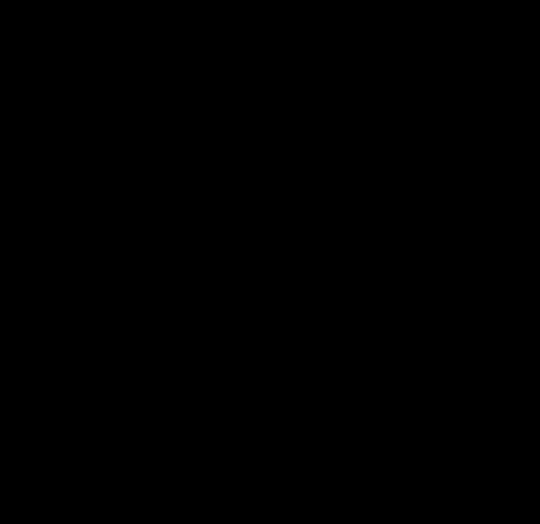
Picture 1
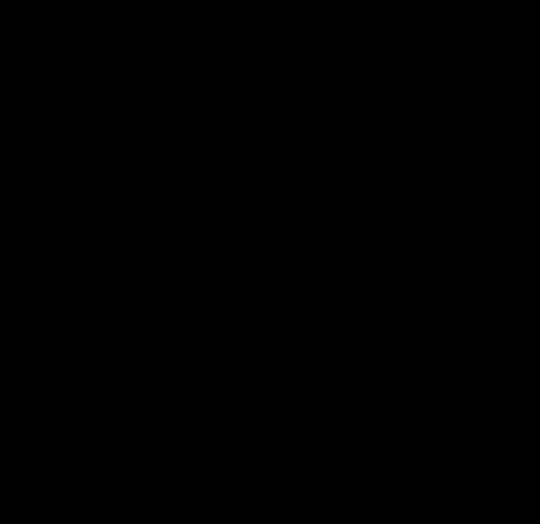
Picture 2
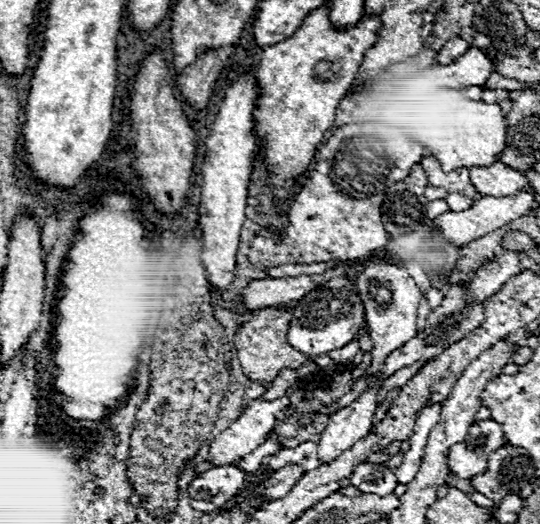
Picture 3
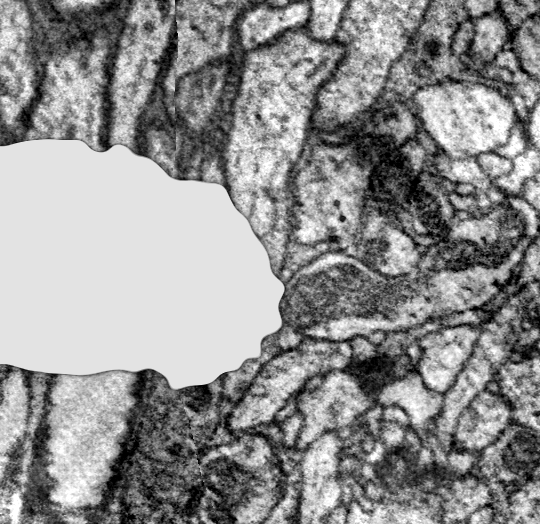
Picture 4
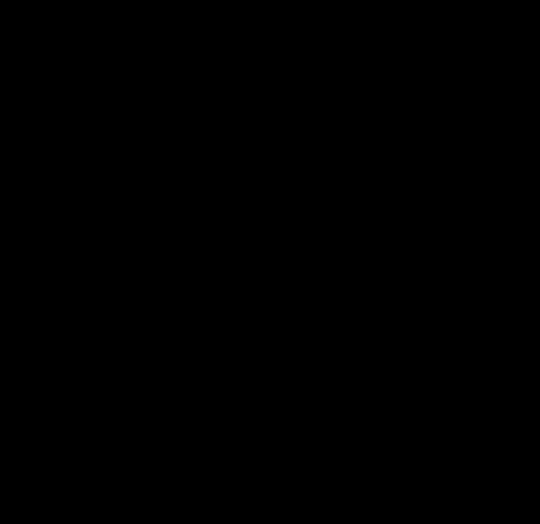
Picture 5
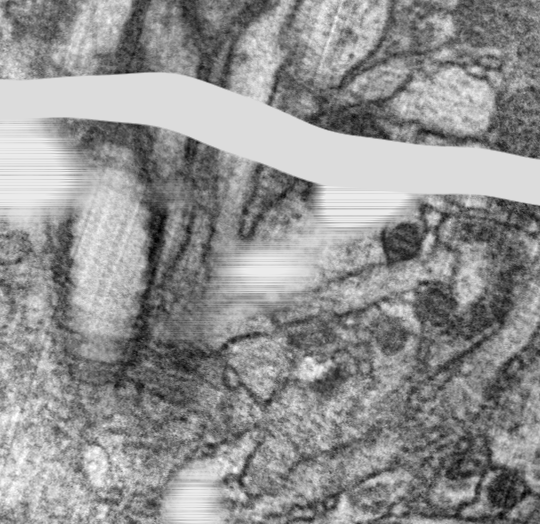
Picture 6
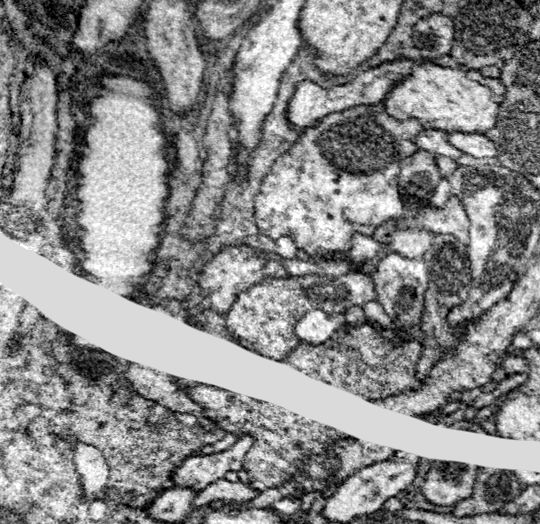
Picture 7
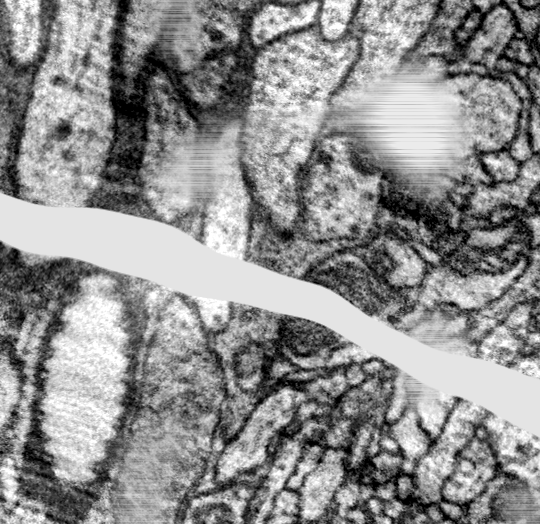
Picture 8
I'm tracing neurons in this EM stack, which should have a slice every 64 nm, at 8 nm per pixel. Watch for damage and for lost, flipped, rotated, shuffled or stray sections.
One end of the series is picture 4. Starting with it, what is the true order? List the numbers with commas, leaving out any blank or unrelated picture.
4, 8, 3, 6, 7

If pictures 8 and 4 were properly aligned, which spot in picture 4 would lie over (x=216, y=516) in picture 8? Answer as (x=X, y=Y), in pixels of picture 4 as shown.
(x=224, y=474)

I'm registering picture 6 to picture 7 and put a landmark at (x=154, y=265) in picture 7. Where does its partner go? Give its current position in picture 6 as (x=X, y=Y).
(x=141, y=311)

